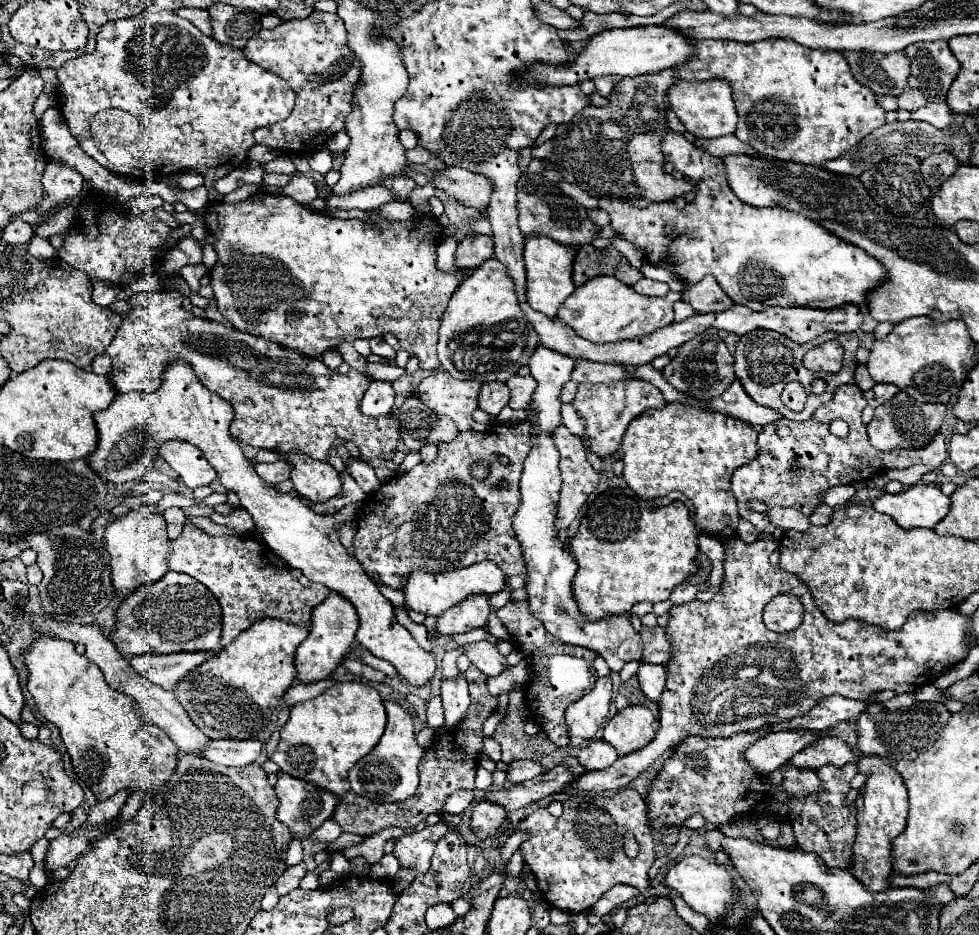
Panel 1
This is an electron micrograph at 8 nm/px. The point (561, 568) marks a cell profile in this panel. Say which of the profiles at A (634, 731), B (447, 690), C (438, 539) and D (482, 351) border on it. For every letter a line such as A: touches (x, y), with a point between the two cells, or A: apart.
A: apart
B: apart
C: touches (520, 499)
D: touches (531, 354)

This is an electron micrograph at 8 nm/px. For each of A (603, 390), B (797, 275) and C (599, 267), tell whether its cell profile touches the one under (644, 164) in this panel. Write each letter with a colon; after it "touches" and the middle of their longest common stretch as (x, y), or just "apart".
A: apart
B: touches (634, 205)
C: apart

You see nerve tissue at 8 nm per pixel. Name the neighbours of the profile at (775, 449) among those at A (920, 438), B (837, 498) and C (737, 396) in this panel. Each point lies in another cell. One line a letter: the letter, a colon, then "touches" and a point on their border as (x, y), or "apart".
A: touches (896, 449)
B: touches (834, 486)
C: touches (773, 422)

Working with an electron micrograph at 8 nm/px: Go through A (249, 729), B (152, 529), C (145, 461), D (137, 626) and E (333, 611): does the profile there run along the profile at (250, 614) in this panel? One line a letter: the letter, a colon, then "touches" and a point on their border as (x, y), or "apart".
A: touches (263, 619)
B: touches (168, 556)
C: touches (275, 553)
D: touches (212, 593)
E: touches (315, 607)

